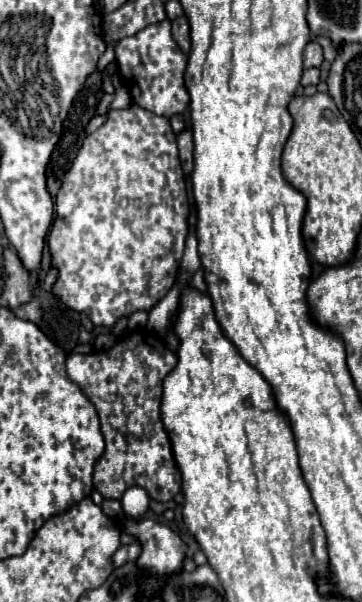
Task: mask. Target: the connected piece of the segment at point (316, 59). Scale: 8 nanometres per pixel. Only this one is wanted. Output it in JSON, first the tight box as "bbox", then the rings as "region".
{"bbox":[304,42,322,68],"region":[[[310,42],[308,46],[306,46],[306,50],[304,50],[304,68],[312,68],[312,66],[320,66],[322,64],[322,48],[320,48],[320,44],[318,42]]]}

